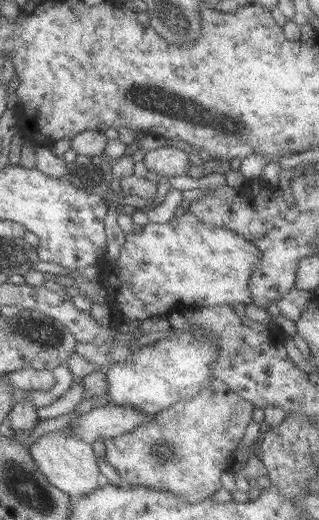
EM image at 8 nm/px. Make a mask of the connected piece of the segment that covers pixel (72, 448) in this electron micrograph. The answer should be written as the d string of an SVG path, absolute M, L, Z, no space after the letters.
M57 431L37 438L33 444L26 447L37 470L43 474L51 486L55 486L61 492L75 498L99 487L97 477L100 473L91 444L71 434L65 434L65 431Z

